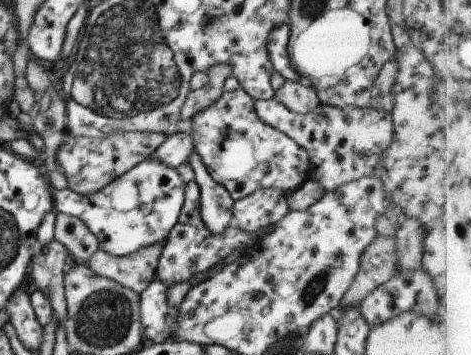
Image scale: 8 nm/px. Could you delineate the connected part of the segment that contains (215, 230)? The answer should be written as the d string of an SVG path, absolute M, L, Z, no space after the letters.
M194 152L187 162L194 171L194 181L200 187L200 214L205 227L214 234L223 234L232 223L234 201L221 184L216 184Z

